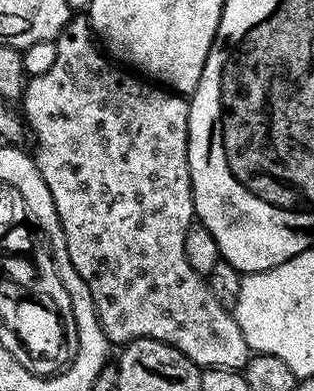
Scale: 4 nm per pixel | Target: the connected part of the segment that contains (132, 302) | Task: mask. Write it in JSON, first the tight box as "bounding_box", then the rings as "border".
{"bounding_box":[23,16,251,370],"border":[[[74,16],[65,26],[65,30],[58,35],[56,43],[55,67],[51,67],[51,71],[45,71],[43,75],[28,78],[23,98],[23,106],[25,105],[23,120],[31,137],[33,133],[34,139],[37,140],[37,153],[35,152],[37,170],[39,175],[43,175],[43,183],[47,183],[47,191],[51,191],[51,199],[55,199],[55,211],[59,215],[61,230],[65,233],[67,253],[75,271],[84,279],[91,291],[93,302],[97,308],[97,318],[101,321],[107,339],[111,343],[117,343],[117,341],[128,343],[140,337],[159,339],[173,345],[179,351],[183,351],[196,365],[210,369],[223,367],[224,369],[244,370],[245,364],[249,362],[251,350],[247,339],[243,339],[243,331],[237,326],[236,316],[221,306],[219,299],[215,299],[215,295],[209,290],[208,280],[200,277],[191,267],[191,263],[187,263],[187,251],[185,250],[187,231],[195,224],[193,184],[189,170],[188,100],[182,94],[158,87],[140,76],[137,76],[138,78],[128,77],[124,73],[126,70],[120,64],[110,60],[103,52],[98,38],[89,25],[88,16]]]}

